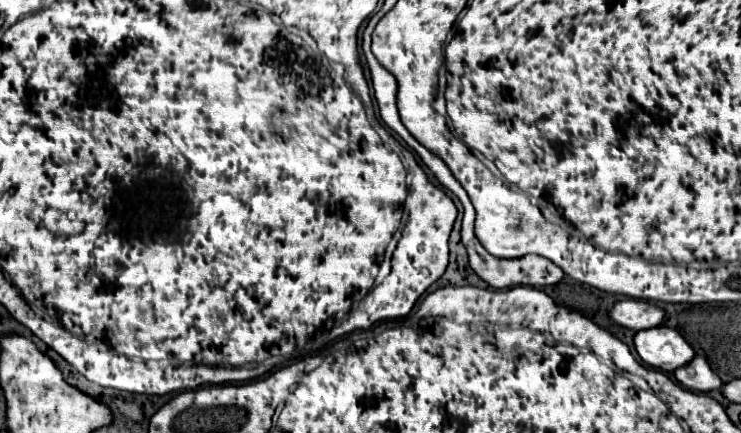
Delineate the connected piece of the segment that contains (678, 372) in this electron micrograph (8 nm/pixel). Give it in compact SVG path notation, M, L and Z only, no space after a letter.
M694 356L688 364L674 370L674 378L690 390L698 392L710 392L718 390L722 386L722 380L712 372L708 362L702 356Z

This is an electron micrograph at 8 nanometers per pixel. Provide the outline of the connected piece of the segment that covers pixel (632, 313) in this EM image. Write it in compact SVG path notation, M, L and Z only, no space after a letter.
M626 298L626 300L616 302L612 306L612 310L608 312L608 316L616 324L638 332L638 330L646 330L646 328L660 326L662 324L662 318L664 318L664 312L660 308L644 302L644 300Z

